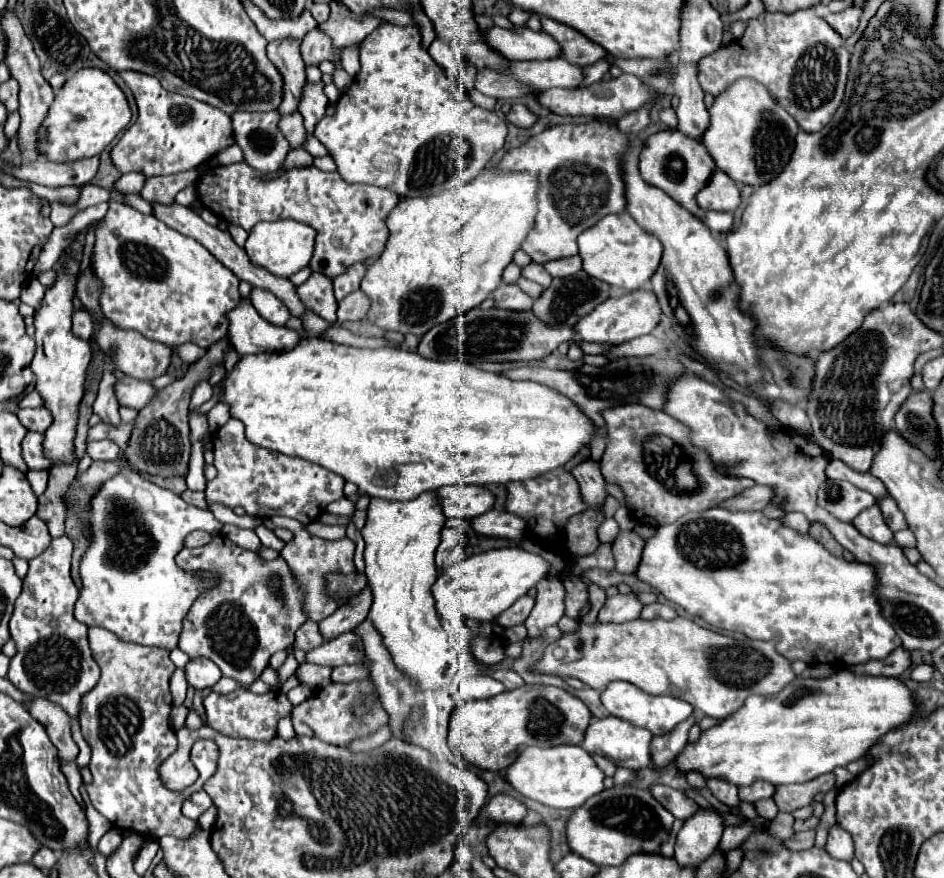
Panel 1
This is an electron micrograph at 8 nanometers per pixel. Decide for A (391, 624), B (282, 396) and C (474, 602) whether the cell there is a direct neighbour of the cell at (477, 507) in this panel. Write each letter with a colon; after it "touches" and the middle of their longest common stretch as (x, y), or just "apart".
A: touches (439, 505)
B: touches (459, 484)
C: apart

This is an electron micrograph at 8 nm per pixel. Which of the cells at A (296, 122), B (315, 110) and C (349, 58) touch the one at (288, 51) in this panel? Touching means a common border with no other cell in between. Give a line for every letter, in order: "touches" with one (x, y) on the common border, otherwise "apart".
A: touches (289, 112)
B: touches (300, 94)
C: apart

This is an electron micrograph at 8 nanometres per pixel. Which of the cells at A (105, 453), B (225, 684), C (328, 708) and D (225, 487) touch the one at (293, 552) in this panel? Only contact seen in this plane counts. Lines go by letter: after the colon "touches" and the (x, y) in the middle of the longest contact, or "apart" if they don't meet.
A: apart
B: apart
C: apart
D: touches (286, 516)

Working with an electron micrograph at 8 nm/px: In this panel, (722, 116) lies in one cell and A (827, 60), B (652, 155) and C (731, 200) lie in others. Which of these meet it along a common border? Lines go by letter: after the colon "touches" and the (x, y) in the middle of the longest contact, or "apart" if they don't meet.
A: touches (768, 93)
B: touches (708, 153)
C: touches (728, 175)

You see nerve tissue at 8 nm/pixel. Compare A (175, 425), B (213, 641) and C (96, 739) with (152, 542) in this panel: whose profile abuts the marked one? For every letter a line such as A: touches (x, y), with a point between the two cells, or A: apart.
A: touches (134, 468)
B: touches (199, 595)
C: touches (127, 641)

